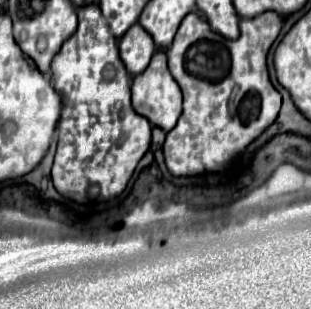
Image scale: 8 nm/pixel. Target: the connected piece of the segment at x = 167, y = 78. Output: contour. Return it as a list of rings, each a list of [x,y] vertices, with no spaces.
[[[156,51],[150,65],[140,75],[134,77],[134,81],[132,81],[132,107],[136,113],[144,115],[152,125],[156,125],[164,131],[170,131],[176,125],[176,121],[182,113],[182,93],[180,93],[178,83],[172,77],[172,73],[168,71],[164,51]]]

